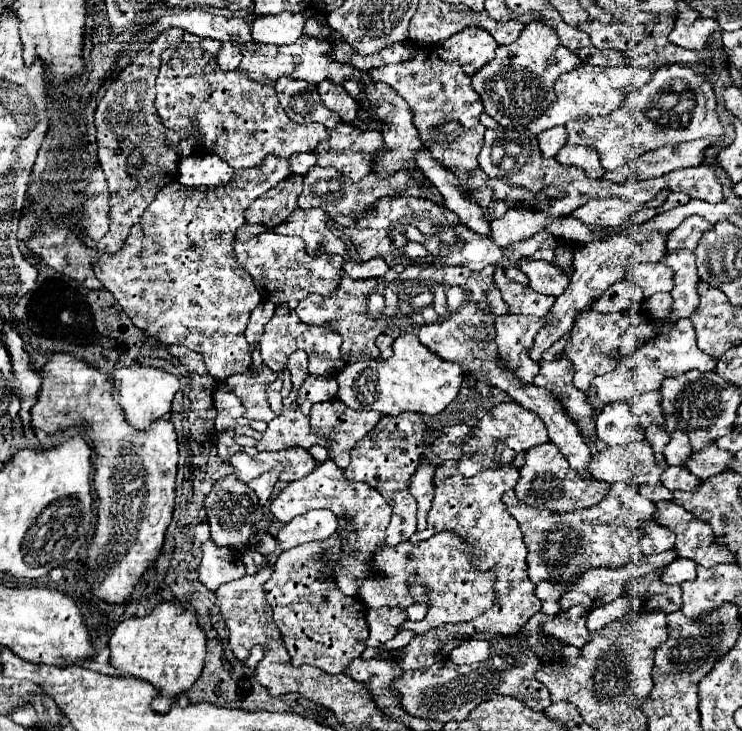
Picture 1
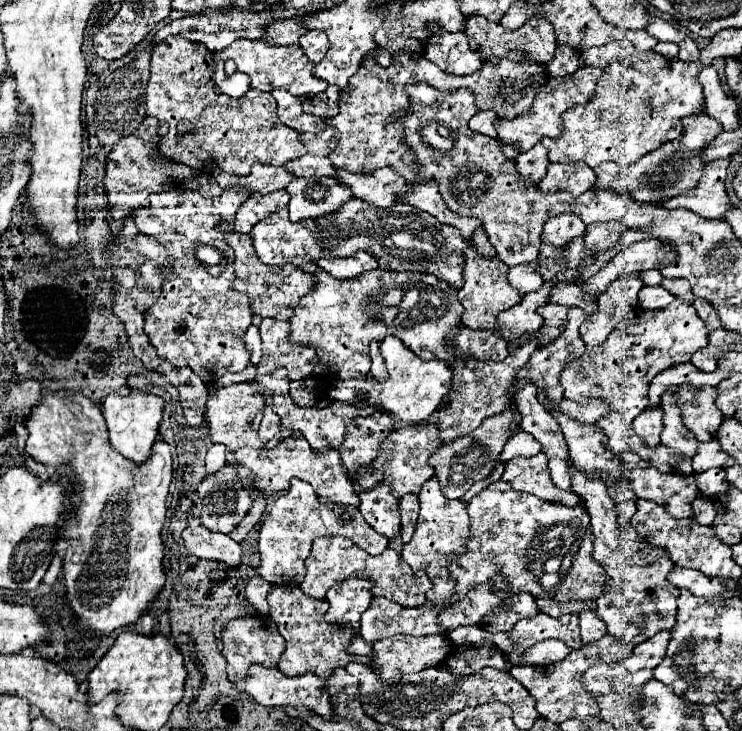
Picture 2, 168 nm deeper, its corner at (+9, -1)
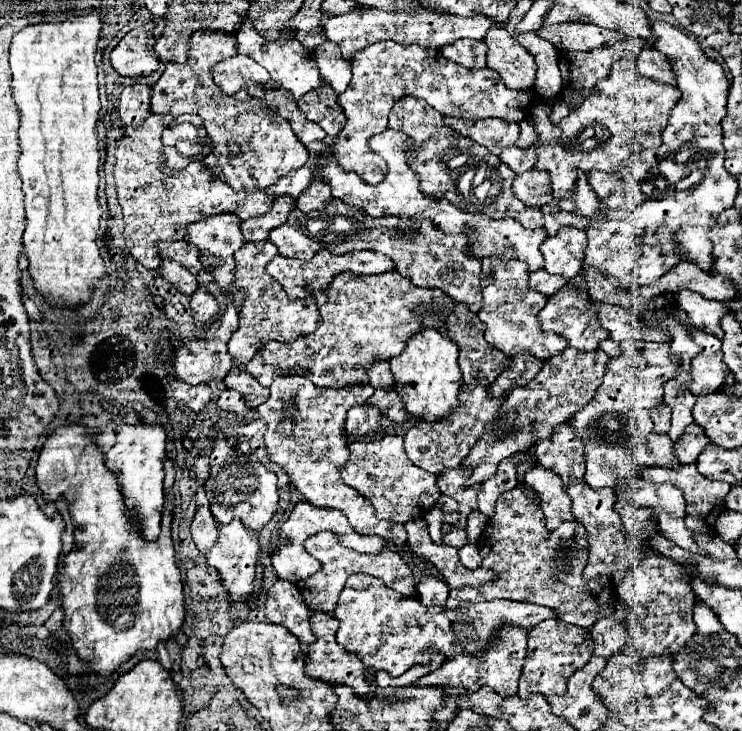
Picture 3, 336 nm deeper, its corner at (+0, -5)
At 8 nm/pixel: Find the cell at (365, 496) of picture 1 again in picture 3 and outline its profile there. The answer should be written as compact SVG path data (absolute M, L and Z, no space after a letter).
M299 502L295 504L295 508L291 510L289 518L283 522L281 530L279 530L279 544L277 548L273 550L271 554L271 566L277 574L279 580L289 580L293 584L301 582L301 580L307 580L311 574L315 574L319 570L319 562L305 550L303 542L317 534L317 532L323 532L323 530L329 530L333 532L335 536L339 536L339 542L345 542L345 546L357 550L357 552L371 552L371 554L379 554L381 550L387 548L387 540L385 538L379 538L377 534L373 536L363 536L359 532L355 532L349 524L347 524L347 518L339 512L339 510L325 510L325 508L315 508L311 506L309 502Z

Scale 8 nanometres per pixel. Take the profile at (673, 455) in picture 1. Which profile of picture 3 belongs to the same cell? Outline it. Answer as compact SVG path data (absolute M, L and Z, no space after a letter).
M661 404L659 412L653 412L651 418L653 418L653 424L655 424L653 432L655 434L667 434L667 430L669 430L669 418L671 418L669 408L665 404Z

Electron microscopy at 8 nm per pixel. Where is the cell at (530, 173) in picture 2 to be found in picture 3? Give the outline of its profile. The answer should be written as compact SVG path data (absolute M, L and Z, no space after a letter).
M535 168L517 174L513 182L513 192L527 206L545 206L553 198L551 180L547 178L547 174L543 174L543 170L535 170Z

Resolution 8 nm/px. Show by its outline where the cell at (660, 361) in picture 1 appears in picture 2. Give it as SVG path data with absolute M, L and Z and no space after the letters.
M562 400L556 410L560 414L566 414L570 418L574 418L580 424L594 424L598 422L604 414L606 414L606 404L598 404L598 402L586 402L586 404L576 404L570 400Z

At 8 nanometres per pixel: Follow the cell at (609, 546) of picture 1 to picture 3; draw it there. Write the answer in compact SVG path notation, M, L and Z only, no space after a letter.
M515 486L503 492L495 502L495 514L489 518L483 536L479 538L479 554L483 558L481 568L495 570L495 580L475 588L453 588L447 598L447 608L457 608L461 602L479 600L519 600L549 606L557 612L559 620L589 628L595 620L609 616L615 602L611 590L595 580L583 578L587 550L587 532L577 520L563 522L557 530L547 530L539 500L529 498L529 490Z

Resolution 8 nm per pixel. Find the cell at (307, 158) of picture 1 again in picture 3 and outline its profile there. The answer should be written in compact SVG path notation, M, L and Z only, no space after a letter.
M151 114L141 126L129 130L121 144L115 150L115 186L119 204L123 208L123 238L117 239L116 255L125 248L129 256L141 262L145 268L159 268L161 258L159 250L155 248L157 240L179 240L185 234L185 226L199 220L199 216L219 214L219 212L233 212L241 220L251 216L261 216L271 210L275 198L271 198L265 190L243 190L235 192L227 182L223 182L217 174L207 170L203 162L193 162L177 176L163 176L163 142L161 132L173 122L167 114Z

